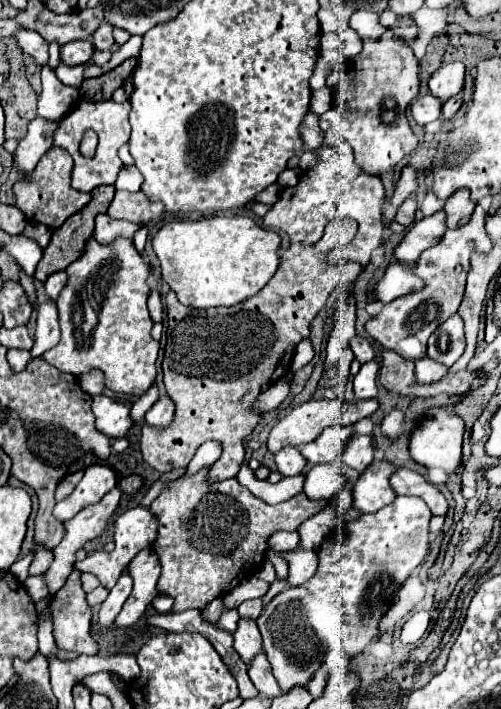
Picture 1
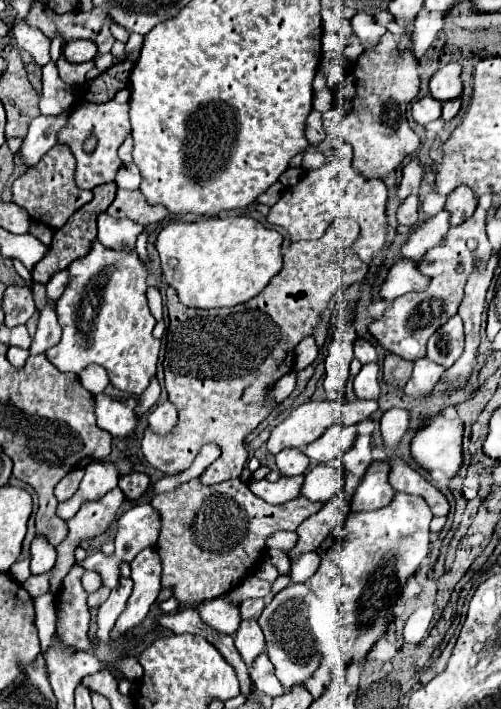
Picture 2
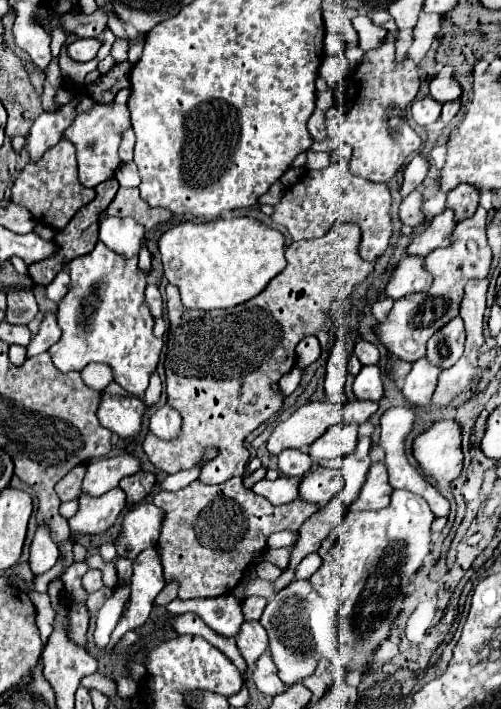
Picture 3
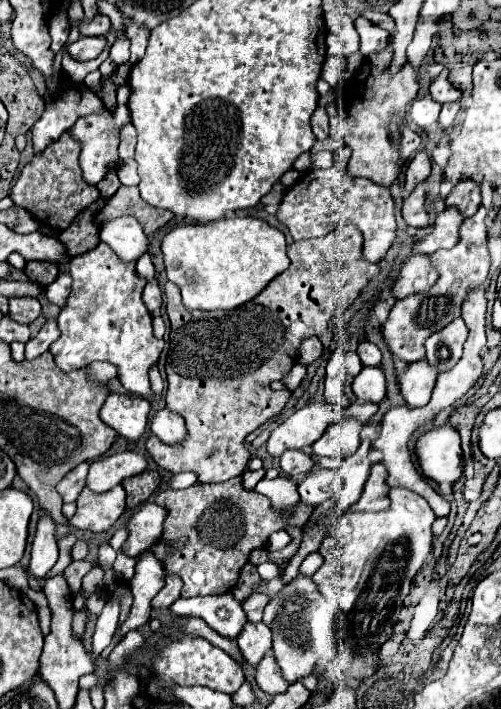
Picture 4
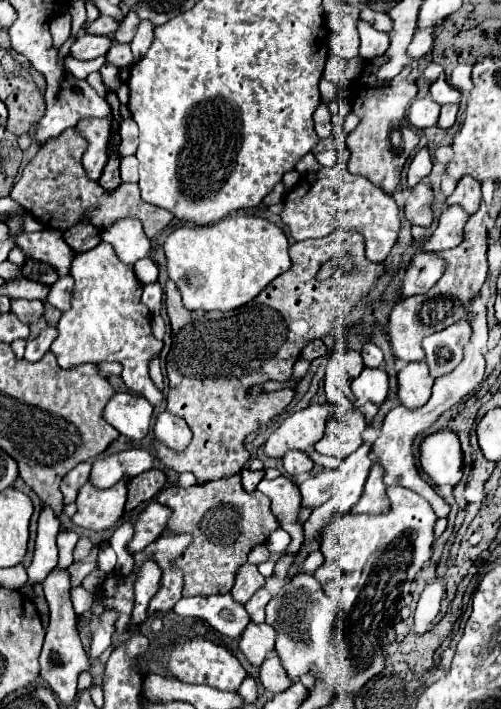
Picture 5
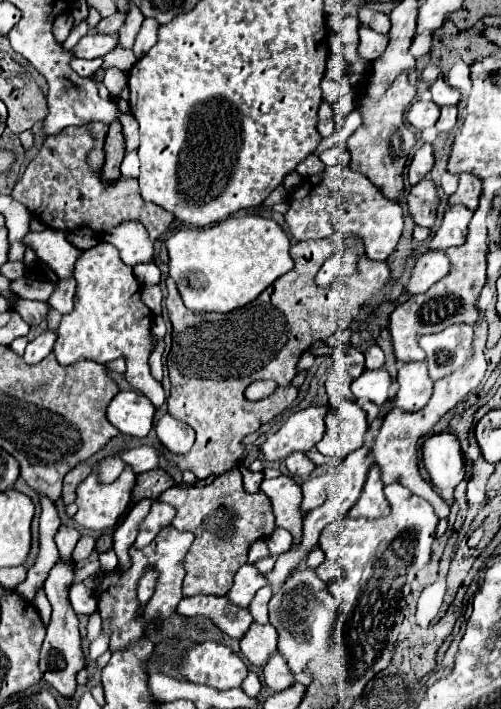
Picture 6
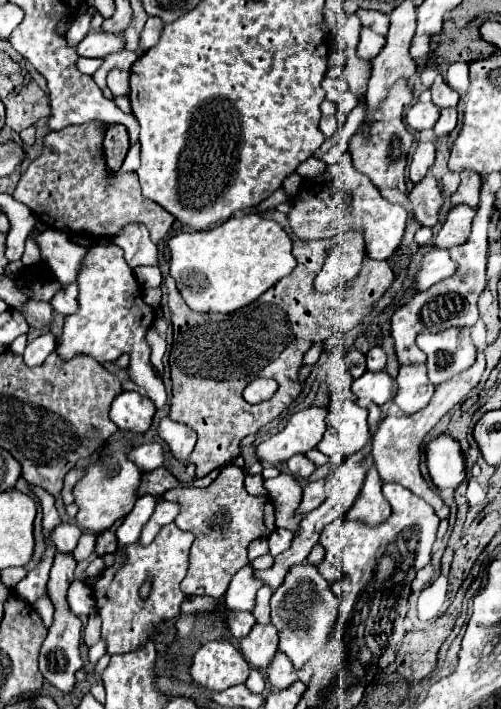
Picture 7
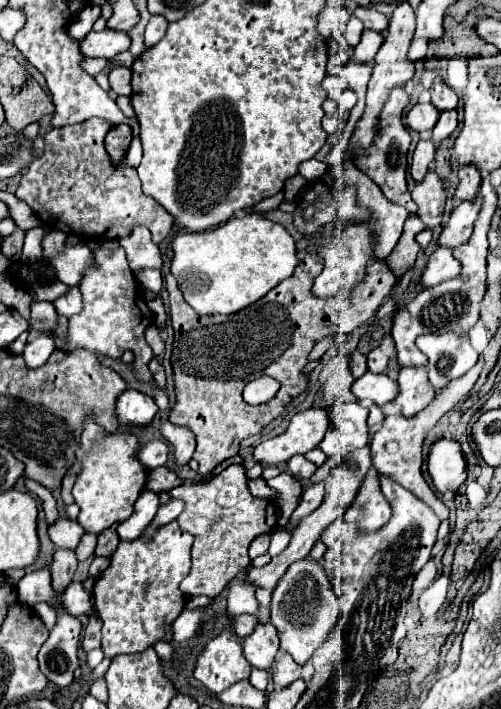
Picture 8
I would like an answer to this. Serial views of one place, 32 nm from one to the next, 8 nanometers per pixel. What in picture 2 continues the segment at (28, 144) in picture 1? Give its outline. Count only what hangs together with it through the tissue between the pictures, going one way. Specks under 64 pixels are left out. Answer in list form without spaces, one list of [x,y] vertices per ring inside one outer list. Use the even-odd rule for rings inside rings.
[[[74,104],[72,108],[64,110],[58,116],[38,116],[30,122],[30,130],[24,138],[24,144],[20,148],[20,154],[26,162],[26,166],[34,166],[38,164],[38,160],[52,148],[58,144],[58,132],[62,130],[62,124],[66,124],[66,120],[70,118],[70,112],[76,108],[78,104]]]

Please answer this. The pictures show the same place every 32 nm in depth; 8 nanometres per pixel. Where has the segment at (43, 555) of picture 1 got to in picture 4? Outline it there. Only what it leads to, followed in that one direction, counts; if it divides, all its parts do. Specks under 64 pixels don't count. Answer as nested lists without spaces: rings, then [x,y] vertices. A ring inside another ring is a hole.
[[[44,514],[38,522],[38,532],[32,544],[32,560],[28,566],[28,572],[40,580],[50,572],[54,562],[58,560],[58,546],[56,546],[56,524],[54,520]]]

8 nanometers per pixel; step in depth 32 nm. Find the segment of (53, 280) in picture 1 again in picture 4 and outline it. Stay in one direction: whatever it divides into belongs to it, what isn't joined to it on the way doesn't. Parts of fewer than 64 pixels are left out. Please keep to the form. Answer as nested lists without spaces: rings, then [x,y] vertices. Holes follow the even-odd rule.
[[[64,272],[60,274],[48,288],[46,288],[46,298],[56,304],[58,308],[62,308],[62,304],[66,302],[66,296],[70,294],[70,274]]]

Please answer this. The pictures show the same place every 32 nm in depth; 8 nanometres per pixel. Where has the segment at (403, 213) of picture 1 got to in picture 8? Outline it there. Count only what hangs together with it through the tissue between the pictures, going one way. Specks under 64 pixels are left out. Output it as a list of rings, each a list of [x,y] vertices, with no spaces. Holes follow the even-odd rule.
[[[430,170],[426,178],[412,190],[412,200],[418,204],[418,216],[428,228],[436,228],[442,222],[446,206],[446,190],[442,178]]]

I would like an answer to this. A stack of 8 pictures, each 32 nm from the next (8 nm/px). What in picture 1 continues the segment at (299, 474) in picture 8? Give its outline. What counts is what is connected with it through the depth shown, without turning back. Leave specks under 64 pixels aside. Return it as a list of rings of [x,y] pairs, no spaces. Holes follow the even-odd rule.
[[[294,446],[282,448],[282,450],[274,456],[274,460],[276,460],[276,468],[278,468],[278,472],[280,472],[282,476],[302,474],[304,468],[306,468],[306,464],[308,464],[308,460],[306,460],[306,458],[300,454],[300,450],[294,448]]]

